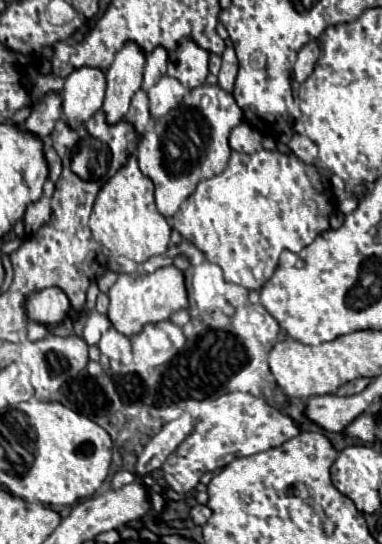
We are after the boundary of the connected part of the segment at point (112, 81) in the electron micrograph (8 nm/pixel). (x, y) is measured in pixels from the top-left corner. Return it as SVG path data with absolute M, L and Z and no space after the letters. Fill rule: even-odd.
M133 41L115 55L115 61L107 69L107 93L103 111L107 113L109 123L117 123L125 117L131 97L143 83L147 53Z

